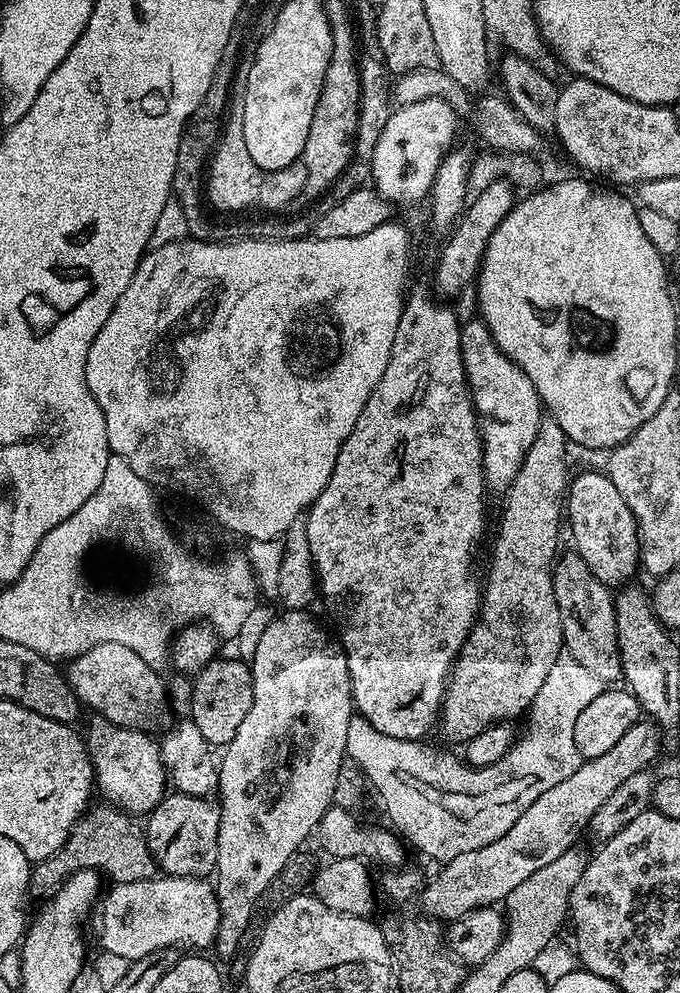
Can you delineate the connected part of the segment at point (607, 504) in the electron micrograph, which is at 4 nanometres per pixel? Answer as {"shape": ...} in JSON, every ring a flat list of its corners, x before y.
{"shape":[[603,471,600,472,580,472,571,477,568,494,566,497,566,524,572,527,572,540,574,551,580,555,590,568,594,576,609,586,624,586,635,574,636,568,641,567,640,563,640,535,636,532,636,519,626,506,626,498,618,494,618,486]]}

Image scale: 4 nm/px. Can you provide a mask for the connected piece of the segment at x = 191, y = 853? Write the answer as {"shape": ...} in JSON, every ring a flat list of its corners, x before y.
{"shape":[[172,790,160,804,147,813,146,835,156,867,166,876,198,876,208,878,216,871,220,805,209,797,190,797]]}

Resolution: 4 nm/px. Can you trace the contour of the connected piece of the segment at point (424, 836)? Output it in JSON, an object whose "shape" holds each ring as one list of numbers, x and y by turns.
{"shape":[[563,651,550,666,550,674,546,674,546,682,542,682,542,690,532,700,527,713,528,729,519,733,518,739,500,761,485,768,469,767,463,759,452,752,435,752,432,748,424,748,425,743,417,740,392,738,375,730,364,717,354,716,347,727,345,755,364,772,369,785,380,796,384,803,384,812,388,815,387,823,409,845,411,843,420,852,425,852,432,860,447,862,458,858,458,854,470,854,470,850,478,850,478,846,490,846,498,838,522,818,522,814,538,798,538,794,546,794,550,786,558,786,562,778,570,778,574,770,582,762,578,754,578,746,574,746,574,722,578,722,578,714,602,694,606,684,594,674,590,674,568,651]]}

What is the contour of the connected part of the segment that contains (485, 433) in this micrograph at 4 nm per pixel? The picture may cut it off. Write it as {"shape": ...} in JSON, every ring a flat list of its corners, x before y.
{"shape":[[465,319,460,325,460,349,464,373,472,393,472,404,480,421,480,440,484,443,484,482,500,494,514,482,526,450,530,450,542,419,542,405,534,382,494,342,483,320]]}

